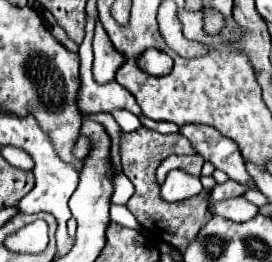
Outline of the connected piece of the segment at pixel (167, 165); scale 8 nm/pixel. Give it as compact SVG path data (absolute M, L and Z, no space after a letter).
M191 154L191 156L169 156L169 158L165 158L165 160L161 162L161 166L157 168L157 182L163 184L163 182L165 182L165 176L167 176L171 170L175 170L175 168L185 170L185 172L189 172L189 174L193 174L193 176L199 176L203 162L205 162L205 160L203 160L199 154Z

